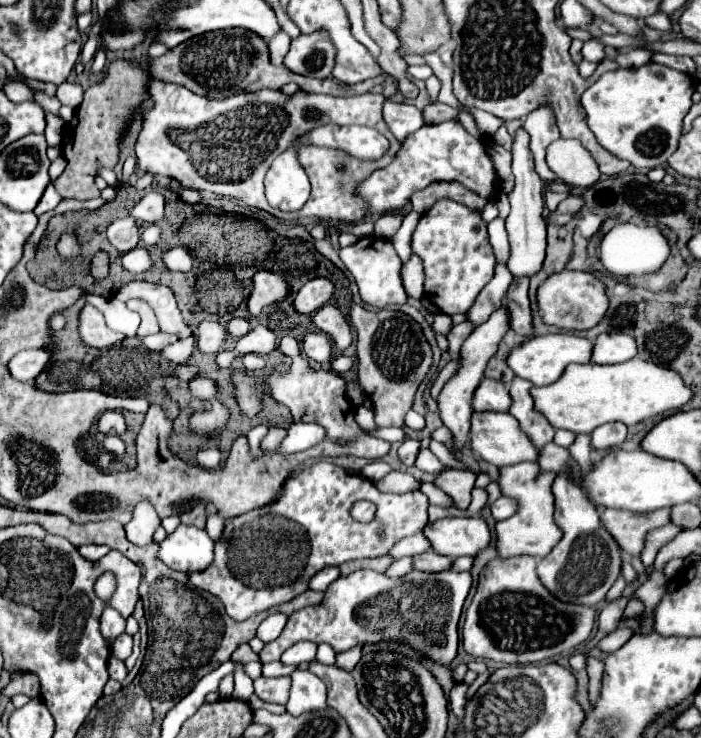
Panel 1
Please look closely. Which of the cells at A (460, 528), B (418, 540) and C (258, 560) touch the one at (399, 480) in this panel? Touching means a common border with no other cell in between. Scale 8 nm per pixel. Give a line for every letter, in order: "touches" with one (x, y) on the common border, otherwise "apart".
A: apart
B: apart
C: touches (392, 492)

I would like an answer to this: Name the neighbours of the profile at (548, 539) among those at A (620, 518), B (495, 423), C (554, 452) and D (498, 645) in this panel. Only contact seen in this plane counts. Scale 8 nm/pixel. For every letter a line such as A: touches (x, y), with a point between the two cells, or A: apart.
A: apart
B: touches (518, 463)
C: touches (544, 470)
D: touches (519, 555)

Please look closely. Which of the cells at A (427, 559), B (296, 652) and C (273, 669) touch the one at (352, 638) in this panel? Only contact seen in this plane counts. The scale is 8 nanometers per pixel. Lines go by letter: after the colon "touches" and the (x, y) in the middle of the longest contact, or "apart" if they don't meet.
A: touches (431, 571)
B: touches (297, 643)
C: touches (271, 661)

